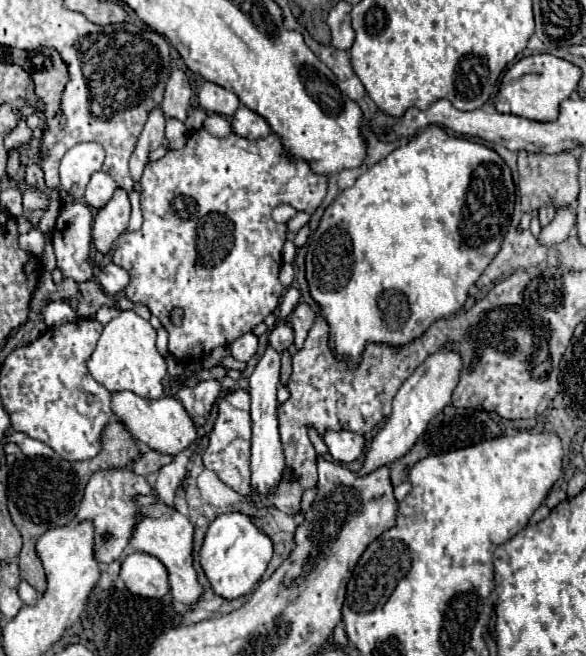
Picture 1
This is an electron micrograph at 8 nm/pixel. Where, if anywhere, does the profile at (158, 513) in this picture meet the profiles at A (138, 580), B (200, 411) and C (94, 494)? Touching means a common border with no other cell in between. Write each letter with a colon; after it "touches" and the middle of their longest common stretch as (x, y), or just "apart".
A: touches (162, 564)
B: apart
C: touches (138, 523)

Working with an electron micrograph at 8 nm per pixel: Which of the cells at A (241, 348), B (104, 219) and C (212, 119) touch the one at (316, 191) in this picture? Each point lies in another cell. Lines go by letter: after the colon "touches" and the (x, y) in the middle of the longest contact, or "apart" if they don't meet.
A: touches (240, 336)
B: touches (117, 238)
C: touches (215, 136)

